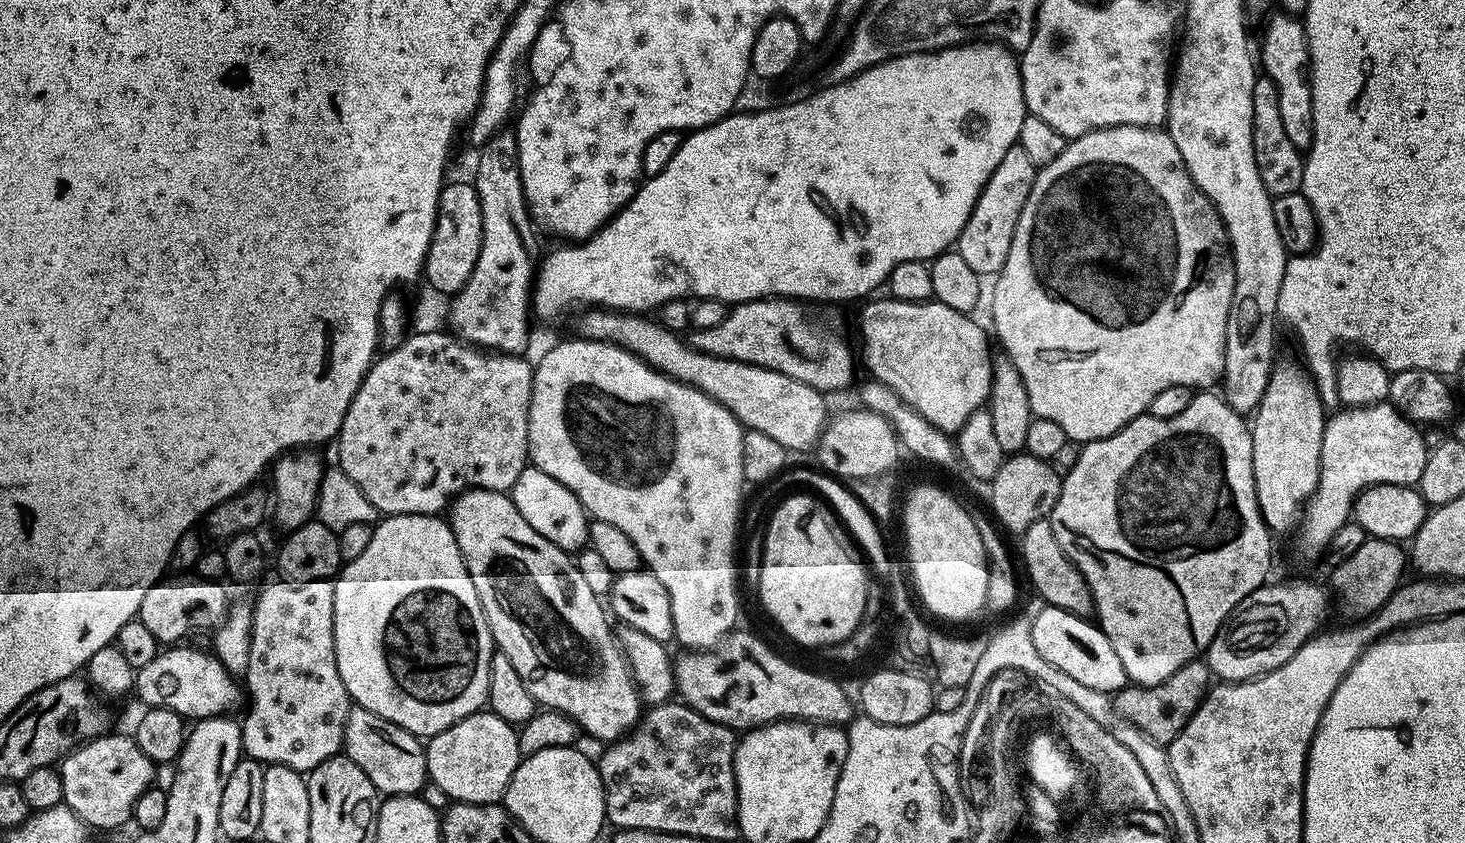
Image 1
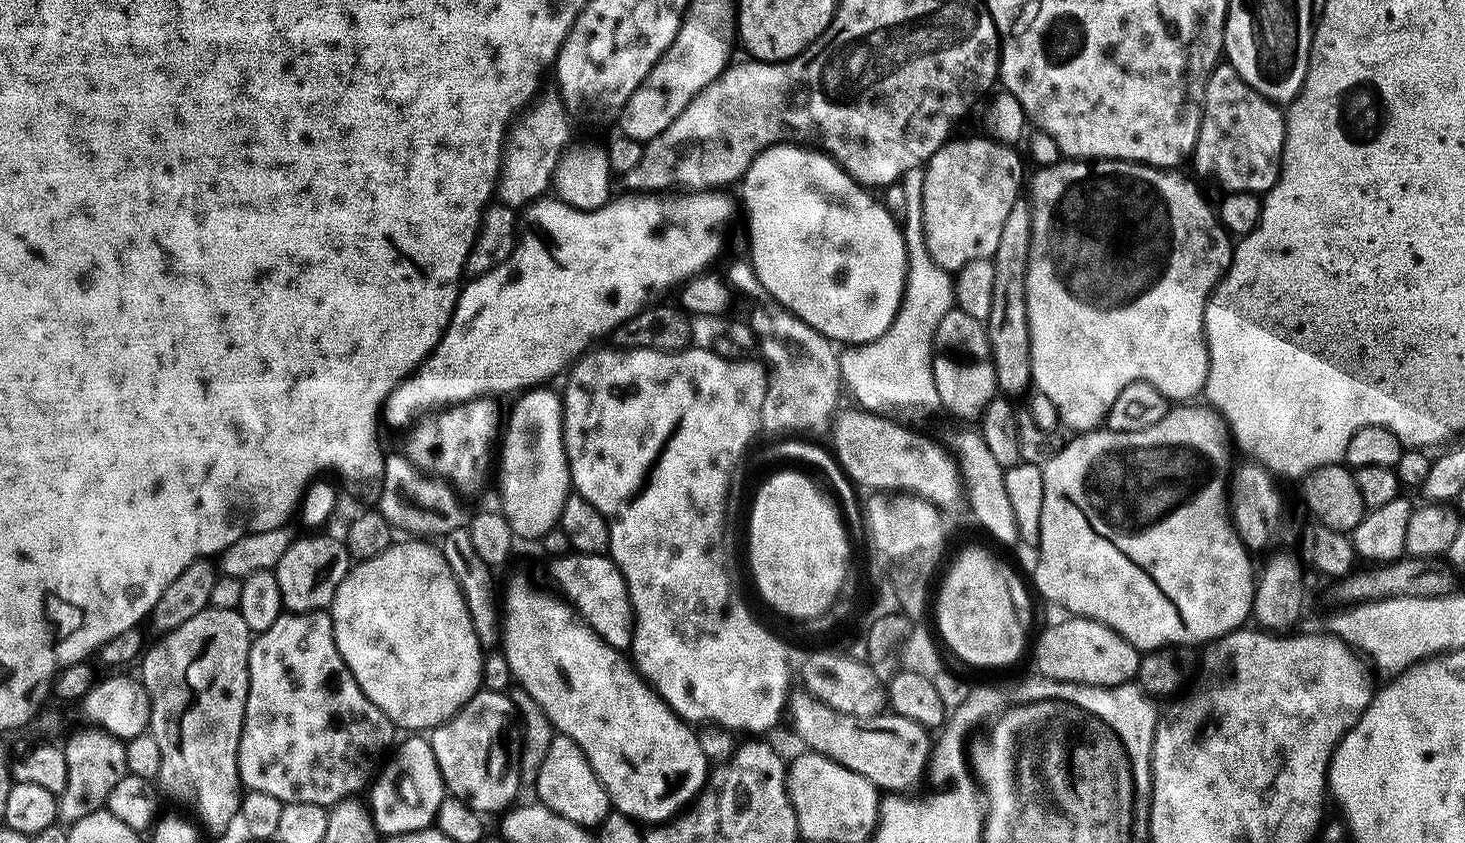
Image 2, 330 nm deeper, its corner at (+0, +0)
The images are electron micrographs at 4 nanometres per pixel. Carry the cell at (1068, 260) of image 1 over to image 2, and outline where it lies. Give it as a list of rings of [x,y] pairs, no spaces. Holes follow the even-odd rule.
[[[1064,158],[1058,164],[1049,164],[1039,169],[1040,173],[1032,180],[1032,196],[1030,195],[1030,203],[1032,210],[1032,234],[1029,238],[1029,258],[1028,270],[1025,274],[1025,294],[1027,296],[1028,309],[1028,332],[1029,342],[1031,344],[1031,383],[1034,385],[1035,391],[1046,394],[1046,398],[1050,398],[1050,402],[1054,402],[1054,406],[1060,415],[1060,423],[1066,429],[1073,428],[1071,431],[1076,434],[1083,434],[1099,429],[1105,423],[1110,406],[1114,406],[1114,398],[1118,398],[1118,394],[1122,394],[1122,390],[1126,390],[1126,386],[1130,386],[1130,382],[1150,382],[1150,386],[1154,386],[1163,396],[1167,396],[1172,402],[1188,402],[1191,396],[1196,396],[1205,391],[1208,382],[1208,342],[1204,334],[1204,308],[1208,305],[1208,298],[1212,294],[1213,288],[1220,283],[1222,277],[1227,273],[1228,268],[1232,264],[1232,254],[1234,251],[1233,241],[1230,239],[1229,233],[1223,224],[1220,223],[1217,213],[1210,205],[1204,201],[1202,193],[1196,189],[1197,181],[1195,179],[1187,180],[1180,173],[1180,170],[1165,170],[1162,168],[1154,168],[1150,164],[1141,164],[1131,160],[1098,160],[1093,159],[1091,162],[1079,158]]]

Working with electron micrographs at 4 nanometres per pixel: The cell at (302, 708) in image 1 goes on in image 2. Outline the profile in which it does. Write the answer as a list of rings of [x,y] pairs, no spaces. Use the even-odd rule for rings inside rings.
[[[285,611],[278,618],[278,622],[274,622],[274,626],[270,626],[270,630],[255,633],[252,641],[252,649],[250,650],[250,658],[248,659],[246,714],[244,715],[244,725],[242,726],[240,745],[238,746],[238,754],[236,755],[236,765],[240,771],[240,782],[247,791],[274,794],[274,798],[281,800],[284,805],[293,804],[294,802],[314,802],[315,804],[323,804],[325,806],[338,804],[341,800],[346,800],[360,794],[356,792],[362,791],[364,787],[364,791],[369,787],[370,781],[378,772],[376,759],[388,747],[390,747],[389,749],[393,747],[394,741],[397,739],[396,735],[398,736],[398,729],[393,724],[392,719],[382,710],[378,710],[378,706],[374,706],[374,702],[370,702],[370,698],[366,698],[366,694],[358,686],[354,674],[346,666],[346,662],[336,645],[332,618],[327,611]]]

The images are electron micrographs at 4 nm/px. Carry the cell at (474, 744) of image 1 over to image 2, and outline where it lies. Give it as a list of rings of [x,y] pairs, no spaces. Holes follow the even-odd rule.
[[[481,690],[446,722],[431,729],[430,743],[445,789],[475,812],[503,813],[517,799],[516,792],[521,791],[520,765],[504,745],[512,728],[512,716],[514,720],[514,705],[507,691]]]

